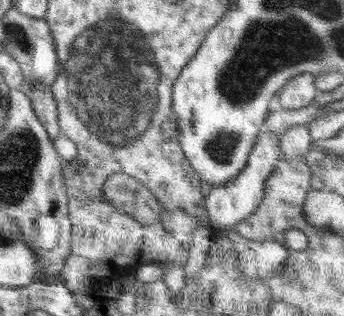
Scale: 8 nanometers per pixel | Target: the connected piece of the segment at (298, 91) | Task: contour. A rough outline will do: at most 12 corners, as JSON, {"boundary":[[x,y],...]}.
{"boundary":[[315,74],[293,77],[278,93],[284,109],[309,106]]}

